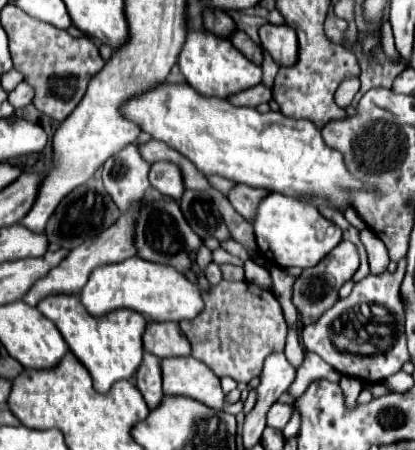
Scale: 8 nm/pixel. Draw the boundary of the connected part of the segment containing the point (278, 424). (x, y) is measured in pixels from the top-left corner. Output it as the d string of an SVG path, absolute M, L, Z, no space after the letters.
M285 403L271 405L271 409L267 413L267 427L275 427L275 429L283 431L291 419L291 413L293 413L291 405L285 405Z

